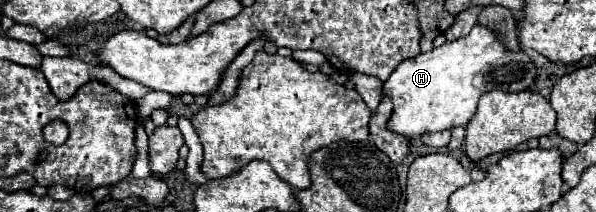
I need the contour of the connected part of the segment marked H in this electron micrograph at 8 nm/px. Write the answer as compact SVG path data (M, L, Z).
M476 25L466 37L446 41L442 47L398 63L382 85L382 97L390 97L394 105L386 127L404 137L420 137L466 125L484 93L492 89L524 91L534 83L536 75L538 71L524 51L508 53L494 33Z

